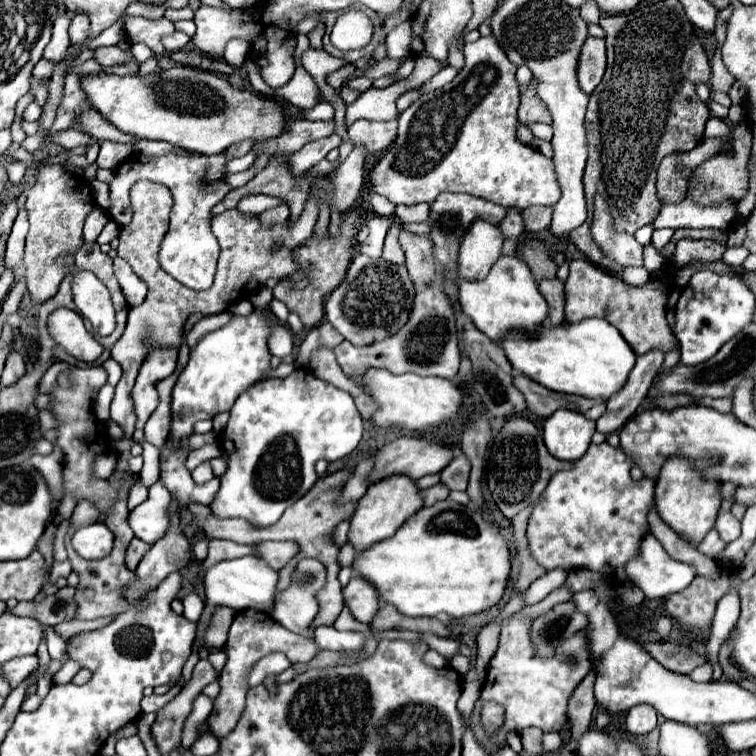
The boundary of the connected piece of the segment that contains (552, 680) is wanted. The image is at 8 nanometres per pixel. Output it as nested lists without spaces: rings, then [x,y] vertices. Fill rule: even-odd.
[[[511,615],[511,617],[505,617],[501,621],[501,631],[499,631],[499,645],[493,653],[493,657],[489,659],[489,667],[487,667],[487,677],[485,677],[485,685],[481,689],[481,699],[475,703],[479,705],[479,711],[481,711],[481,705],[483,701],[497,701],[499,705],[505,707],[505,725],[503,729],[493,737],[495,745],[493,747],[485,747],[487,751],[497,751],[501,745],[507,745],[507,733],[509,729],[513,727],[519,727],[519,729],[527,729],[527,727],[537,727],[541,729],[543,733],[549,733],[549,731],[563,731],[569,723],[569,717],[567,717],[567,701],[571,697],[571,693],[575,691],[575,687],[583,681],[583,677],[591,671],[593,667],[593,661],[591,661],[591,655],[589,655],[589,643],[587,643],[587,631],[577,631],[575,635],[571,635],[569,639],[565,639],[557,649],[559,649],[559,655],[555,657],[541,657],[537,655],[537,649],[533,643],[525,645],[525,633],[531,633],[531,623],[533,623],[533,617],[521,617],[521,615]],[[561,655],[573,655],[577,657],[577,663],[575,665],[565,665],[561,661]]]

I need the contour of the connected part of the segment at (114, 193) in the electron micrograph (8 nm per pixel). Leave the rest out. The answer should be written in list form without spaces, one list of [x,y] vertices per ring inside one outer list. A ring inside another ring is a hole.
[[[131,155],[127,161],[119,165],[115,171],[115,179],[111,181],[111,201],[113,207],[109,215],[121,225],[131,223],[131,201],[129,201],[129,189],[133,183],[141,179],[149,179],[155,183],[161,183],[171,189],[173,193],[173,209],[171,209],[171,225],[169,233],[163,239],[161,251],[159,251],[159,263],[165,273],[175,277],[179,283],[187,285],[189,289],[207,289],[213,283],[217,259],[219,259],[219,243],[217,237],[211,231],[211,219],[213,219],[213,205],[227,195],[229,185],[225,183],[225,155],[163,155],[163,157],[143,157],[143,155]]]

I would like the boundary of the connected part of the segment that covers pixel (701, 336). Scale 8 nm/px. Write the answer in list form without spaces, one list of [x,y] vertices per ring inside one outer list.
[[[699,271],[683,289],[675,307],[675,337],[681,343],[681,363],[699,365],[711,359],[727,339],[735,337],[751,323],[755,311],[755,297],[737,275],[717,275],[713,271]]]

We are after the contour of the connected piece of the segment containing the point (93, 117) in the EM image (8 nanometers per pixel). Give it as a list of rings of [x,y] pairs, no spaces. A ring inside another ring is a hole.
[[[83,111],[83,127],[79,127],[83,133],[91,135],[97,141],[117,141],[117,143],[137,143],[139,139],[131,133],[119,131],[113,123],[109,123],[105,117],[101,117],[99,111]]]

